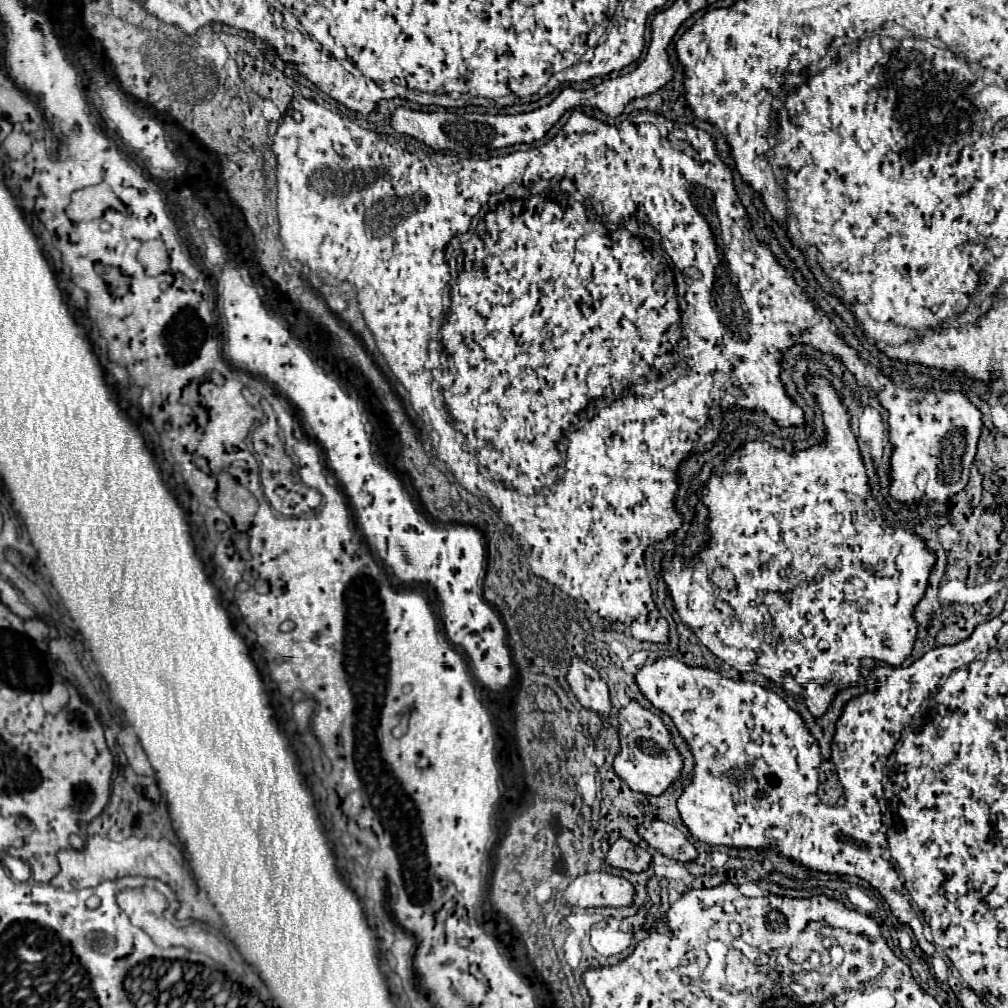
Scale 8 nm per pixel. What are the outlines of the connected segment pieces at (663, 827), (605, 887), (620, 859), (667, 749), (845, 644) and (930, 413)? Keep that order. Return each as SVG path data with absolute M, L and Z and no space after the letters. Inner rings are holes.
M652 821L650 829L638 827L638 833L646 839L646 843L658 849L664 857L670 857L680 863L696 861L698 849L688 841L684 833L680 833L674 825L664 821Z
M586 873L576 877L564 891L566 905L574 907L630 907L634 885L610 873Z
M618 839L610 847L610 851L606 855L606 863L612 867L618 867L618 869L626 869L630 873L642 873L650 867L652 855L628 839Z
M630 701L624 709L620 709L618 721L620 721L618 733L620 733L622 753L614 759L616 775L620 775L620 779L632 791L638 791L644 795L666 793L668 787L672 787L680 779L682 765L684 765L684 757L674 745L668 727L656 713L644 709L636 701Z
M806 375L806 389L808 393L812 393L822 409L822 419L824 419L824 441L812 445L810 449L794 449L794 451L786 451L786 449L776 449L770 443L764 441L748 441L744 443L738 451L734 451L722 465L720 469L726 473L736 471L734 475L739 477L732 477L732 475L724 475L722 479L710 479L704 489L700 489L700 503L704 507L708 507L708 543L706 547L698 553L698 557L704 561L706 569L712 571L714 567L726 567L734 573L736 577L736 589L732 591L722 591L718 587L702 587L700 583L694 581L692 573L694 573L694 559L686 559L686 557L678 557L678 555L670 555L662 559L662 579L668 587L668 595L672 599L672 605L676 609L676 613L680 613L684 625L688 629L692 629L696 633L696 637L700 639L702 645L706 645L718 659L722 659L724 663L732 665L734 669L738 669L740 673L744 671L756 671L760 675L764 675L766 679L772 679L772 683L776 683L778 687L782 687L786 693L790 693L790 697L802 699L804 705L808 707L808 711L812 713L814 719L820 719L826 715L828 707L832 705L836 693L852 687L852 685L864 685L864 677L860 671L860 663L862 659L876 659L876 661L884 661L892 667L898 667L904 663L904 659L910 657L912 649L914 649L914 641L918 635L918 623L914 621L914 609L916 605L922 601L926 587L928 587L928 577L930 571L936 563L936 555L928 549L926 541L916 535L910 533L906 529L898 529L892 527L884 521L884 515L880 511L878 501L872 497L870 491L870 479L866 473L866 465L862 461L862 453L858 447L858 441L852 433L852 423L850 423L850 409L842 403L842 395L840 391L834 389L834 385L820 375ZM806 623L812 623L816 627L812 637L804 637L802 635L802 627ZM884 639L890 641L890 647L884 647Z
M878 373L878 387L872 387L876 393L878 393L878 399L882 403L884 409L888 409L888 425L890 425L890 441L894 445L894 453L892 453L892 467L890 467L890 473L892 473L892 485L890 485L890 495L896 499L896 501L904 501L904 503L912 503L916 499L920 501L946 501L948 497L956 495L958 491L964 489L966 481L968 481L968 473L970 473L970 465L974 461L974 455L976 455L976 447L978 447L978 439L980 439L980 433L982 433L982 413L980 409L962 393L962 391L934 391L934 389L902 389L898 385L892 383L892 379L888 379L886 375Z

